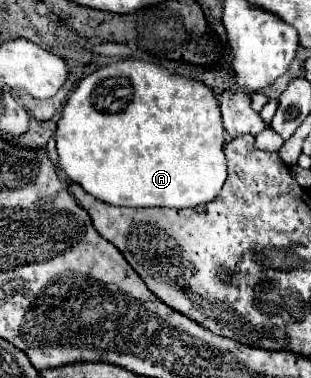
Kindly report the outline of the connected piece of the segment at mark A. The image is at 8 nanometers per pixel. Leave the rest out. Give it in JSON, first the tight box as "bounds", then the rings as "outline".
{"bounds":[57,59,225,209],"outline":[[[127,59],[87,75],[69,95],[57,123],[59,167],[71,183],[81,185],[95,199],[117,207],[189,209],[211,203],[225,183],[223,121],[213,91],[191,77],[171,75],[153,63]]]}

